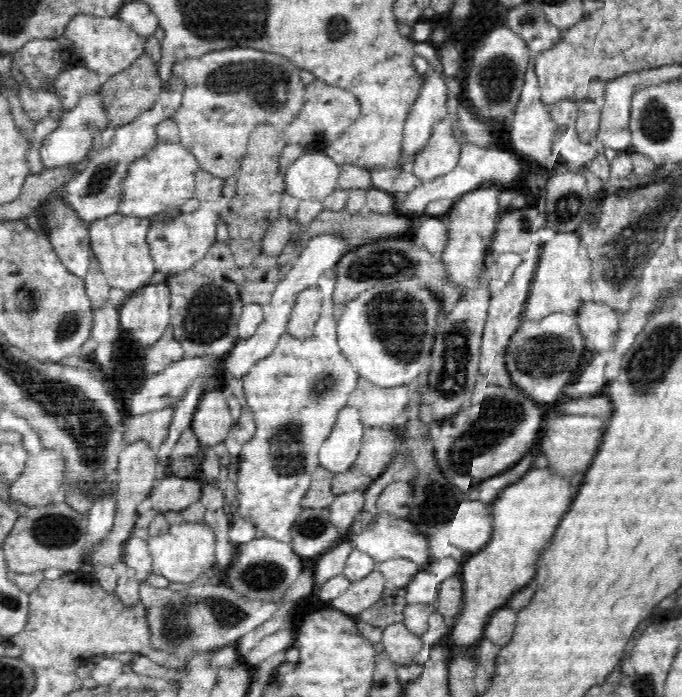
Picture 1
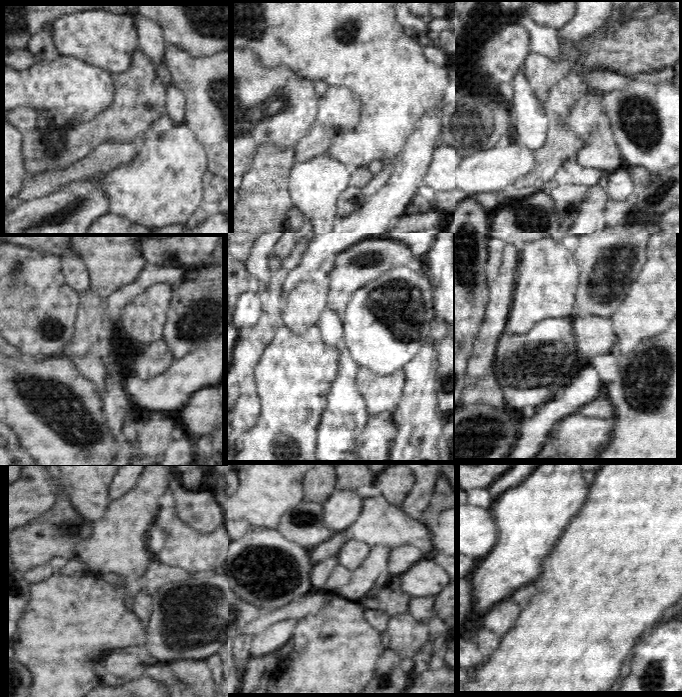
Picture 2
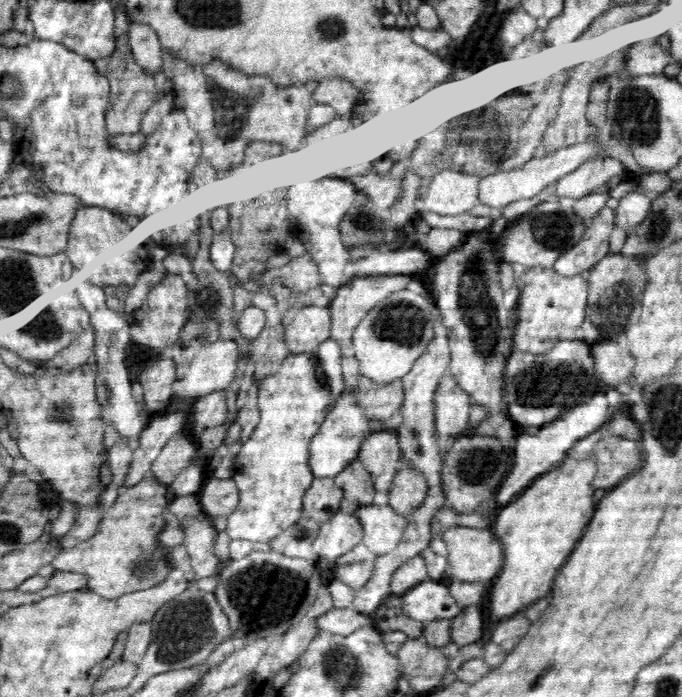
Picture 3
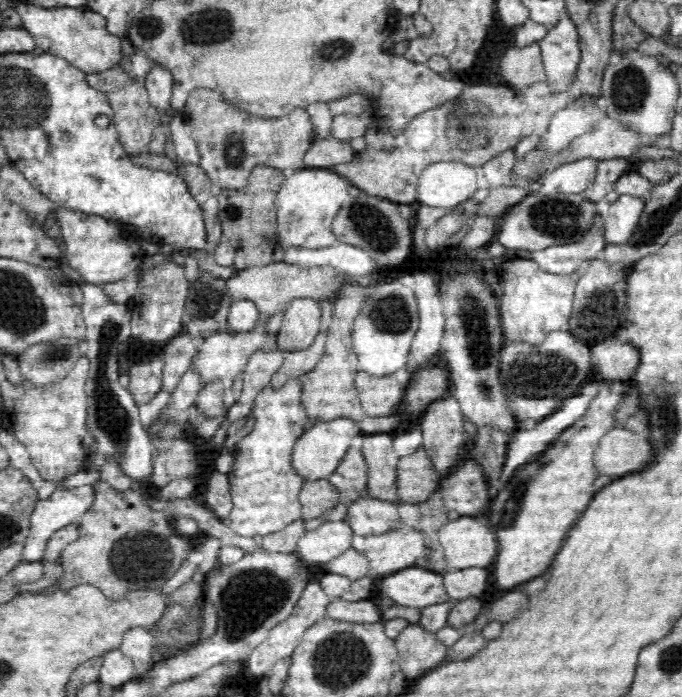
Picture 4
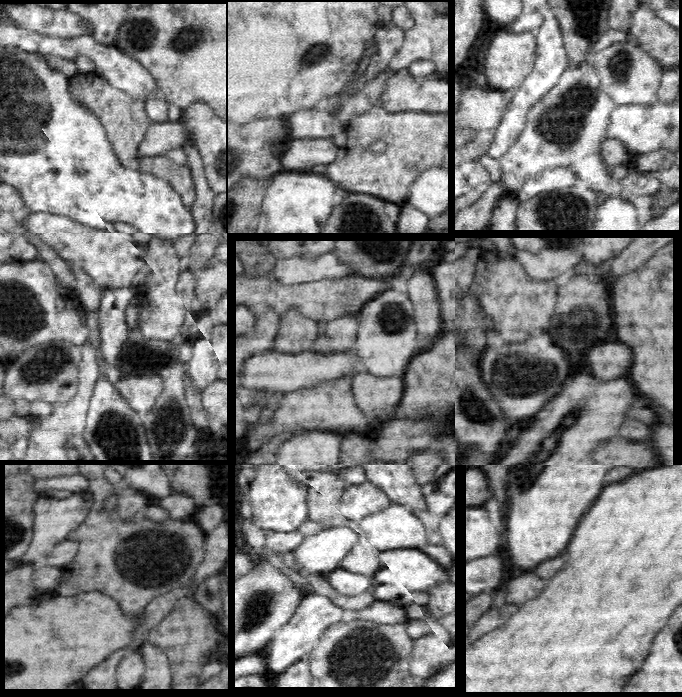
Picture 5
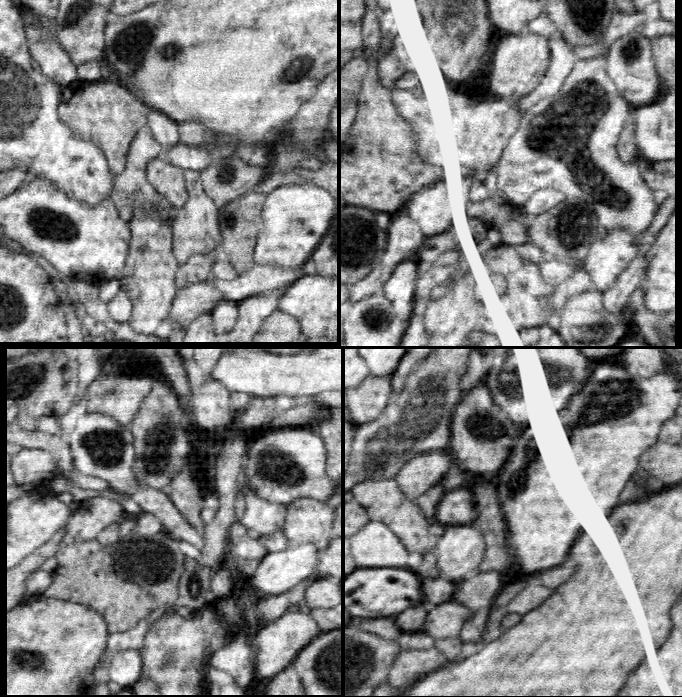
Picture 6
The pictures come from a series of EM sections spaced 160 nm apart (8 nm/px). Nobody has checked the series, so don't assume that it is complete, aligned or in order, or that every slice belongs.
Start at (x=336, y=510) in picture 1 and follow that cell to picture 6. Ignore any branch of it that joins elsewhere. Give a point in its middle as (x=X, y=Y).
(x=278, y=573)

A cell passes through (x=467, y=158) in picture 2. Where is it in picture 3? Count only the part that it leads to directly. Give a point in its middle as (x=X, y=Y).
(x=497, y=191)

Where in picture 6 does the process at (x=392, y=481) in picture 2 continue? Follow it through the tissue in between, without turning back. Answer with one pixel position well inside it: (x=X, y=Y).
(x=419, y=476)

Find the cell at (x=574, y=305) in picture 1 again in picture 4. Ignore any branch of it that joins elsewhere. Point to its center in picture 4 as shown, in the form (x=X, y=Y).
(x=530, y=310)

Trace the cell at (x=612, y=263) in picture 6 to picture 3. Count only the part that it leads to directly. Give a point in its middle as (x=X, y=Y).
(x=632, y=211)

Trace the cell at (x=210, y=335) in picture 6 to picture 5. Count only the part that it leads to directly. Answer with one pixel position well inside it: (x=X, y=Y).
(x=203, y=367)

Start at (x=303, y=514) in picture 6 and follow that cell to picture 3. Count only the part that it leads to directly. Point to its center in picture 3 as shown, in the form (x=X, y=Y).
(x=324, y=500)

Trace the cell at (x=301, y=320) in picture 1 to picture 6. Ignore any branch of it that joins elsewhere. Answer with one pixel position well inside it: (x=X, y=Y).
(x=280, y=330)

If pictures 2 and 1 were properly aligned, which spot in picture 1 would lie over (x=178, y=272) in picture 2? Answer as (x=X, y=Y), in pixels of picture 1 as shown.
(x=181, y=277)

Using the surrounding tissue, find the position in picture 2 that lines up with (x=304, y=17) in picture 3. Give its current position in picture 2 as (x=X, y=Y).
(x=316, y=32)

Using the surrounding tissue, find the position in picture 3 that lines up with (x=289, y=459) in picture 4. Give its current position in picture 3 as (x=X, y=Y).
(x=291, y=463)

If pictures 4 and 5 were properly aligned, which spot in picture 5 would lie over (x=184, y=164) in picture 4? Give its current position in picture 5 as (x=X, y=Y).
(x=176, y=161)

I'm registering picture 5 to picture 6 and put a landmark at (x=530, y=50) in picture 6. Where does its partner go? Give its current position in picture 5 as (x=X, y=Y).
(x=521, y=46)

